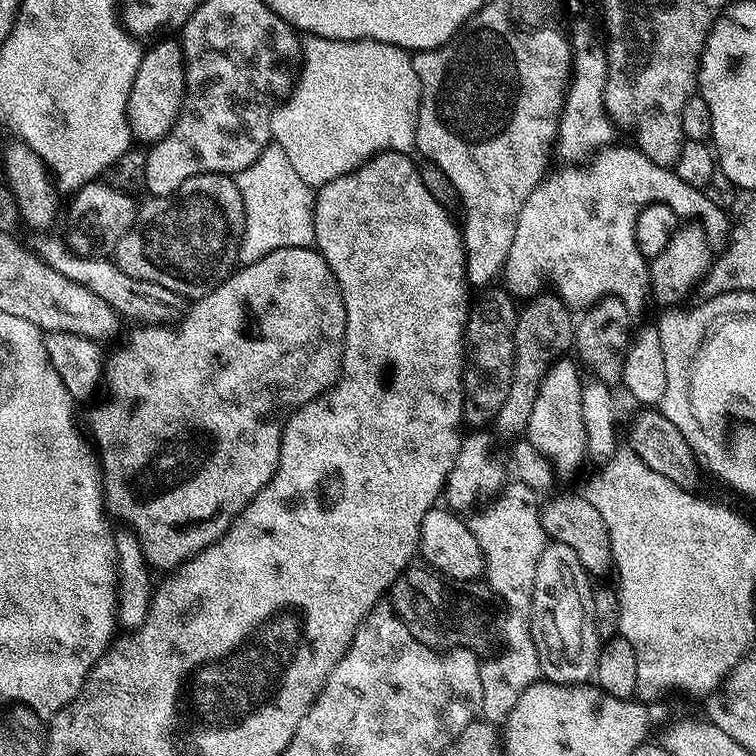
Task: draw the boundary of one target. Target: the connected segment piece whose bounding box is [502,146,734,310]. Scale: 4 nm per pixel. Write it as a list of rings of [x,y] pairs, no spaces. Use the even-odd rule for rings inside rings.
[[[635,146],[627,147],[628,148],[620,149],[613,147],[612,149],[603,151],[595,159],[594,163],[596,163],[596,165],[594,165],[593,168],[586,168],[582,172],[554,173],[555,171],[553,171],[551,173],[551,176],[553,175],[552,180],[551,176],[550,178],[541,180],[539,186],[537,186],[530,194],[530,198],[526,198],[526,202],[518,214],[518,226],[516,227],[517,233],[524,234],[524,232],[528,232],[529,238],[532,239],[534,243],[544,244],[556,232],[555,216],[559,214],[560,208],[569,208],[568,217],[566,217],[564,220],[565,248],[562,249],[557,256],[519,256],[519,254],[508,256],[506,258],[506,262],[504,263],[502,280],[505,280],[503,283],[506,285],[508,292],[510,292],[513,297],[520,298],[520,296],[524,296],[523,298],[531,298],[537,295],[537,293],[541,291],[540,283],[547,278],[548,272],[552,272],[552,280],[554,283],[556,283],[557,288],[555,288],[555,291],[559,294],[564,303],[569,306],[577,306],[576,304],[591,306],[595,304],[597,300],[601,300],[603,296],[617,296],[618,298],[622,298],[622,302],[626,302],[626,306],[629,308],[629,310],[637,310],[636,308],[642,307],[644,304],[644,299],[649,299],[650,296],[650,281],[648,279],[648,270],[650,264],[646,257],[638,250],[638,242],[636,241],[636,223],[638,222],[638,214],[642,214],[642,210],[646,210],[646,206],[650,206],[651,204],[665,204],[666,206],[670,206],[670,210],[674,210],[674,214],[681,221],[699,224],[700,229],[706,234],[706,238],[709,242],[716,242],[716,240],[720,240],[719,242],[724,242],[727,241],[729,236],[731,236],[734,227],[733,221],[731,219],[728,221],[727,214],[724,213],[723,210],[720,209],[719,206],[707,196],[709,194],[707,191],[690,186],[686,182],[682,182],[682,178],[678,178],[678,174],[673,169],[663,168],[654,162],[650,162],[650,158],[646,158],[646,154],[642,154],[639,148]]]

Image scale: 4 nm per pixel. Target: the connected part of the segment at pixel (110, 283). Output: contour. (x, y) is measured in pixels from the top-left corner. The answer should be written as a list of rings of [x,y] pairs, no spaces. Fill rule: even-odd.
[[[36,234],[30,243],[34,252],[45,264],[62,274],[62,278],[68,278],[70,282],[76,282],[78,286],[85,287],[90,294],[96,294],[102,298],[112,309],[117,317],[128,320],[136,320],[137,325],[166,324],[177,319],[181,311],[182,298],[177,292],[166,290],[166,286],[158,286],[154,282],[146,282],[142,278],[130,278],[126,270],[118,267],[115,259],[102,256],[80,256],[68,247],[63,239],[52,234]]]

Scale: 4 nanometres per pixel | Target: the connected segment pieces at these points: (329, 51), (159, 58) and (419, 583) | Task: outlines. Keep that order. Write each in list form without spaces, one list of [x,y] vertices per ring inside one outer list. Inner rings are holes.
[[[308,36],[302,44],[302,63],[298,69],[298,79],[292,89],[292,95],[280,105],[272,114],[272,140],[282,150],[286,150],[286,158],[290,158],[290,166],[314,190],[323,184],[334,182],[334,178],[342,178],[342,174],[353,172],[356,167],[366,160],[371,160],[378,152],[403,152],[411,153],[416,146],[416,123],[420,109],[420,83],[418,74],[412,65],[412,56],[405,49],[378,42],[377,40],[331,40],[321,36]]]
[[[179,39],[159,40],[144,48],[144,57],[138,66],[138,74],[134,74],[134,86],[130,86],[128,99],[128,123],[132,126],[132,135],[137,141],[145,140],[140,142],[148,146],[161,140],[172,129],[184,105],[184,45]]]
[[[410,566],[393,582],[390,589],[390,603],[396,617],[403,622],[428,648],[447,650],[449,648],[480,647],[492,636],[492,627],[497,627],[497,601],[487,583],[475,580],[449,580],[441,572],[427,566]]]

